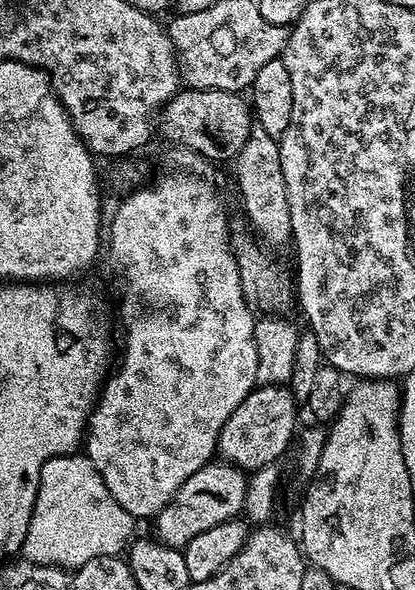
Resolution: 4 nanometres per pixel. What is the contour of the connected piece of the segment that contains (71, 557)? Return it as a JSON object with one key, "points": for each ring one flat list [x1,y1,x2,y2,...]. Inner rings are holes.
{"points":[[85,454,54,456,48,462,44,462,40,470,40,486,32,518,28,522,28,534,22,543,21,555,34,564,48,564,67,570,84,566,101,556,121,557,135,535,134,524,135,517,130,516,128,510,124,510,124,506,116,502,116,498,112,498,104,478,96,470,89,456]]}

